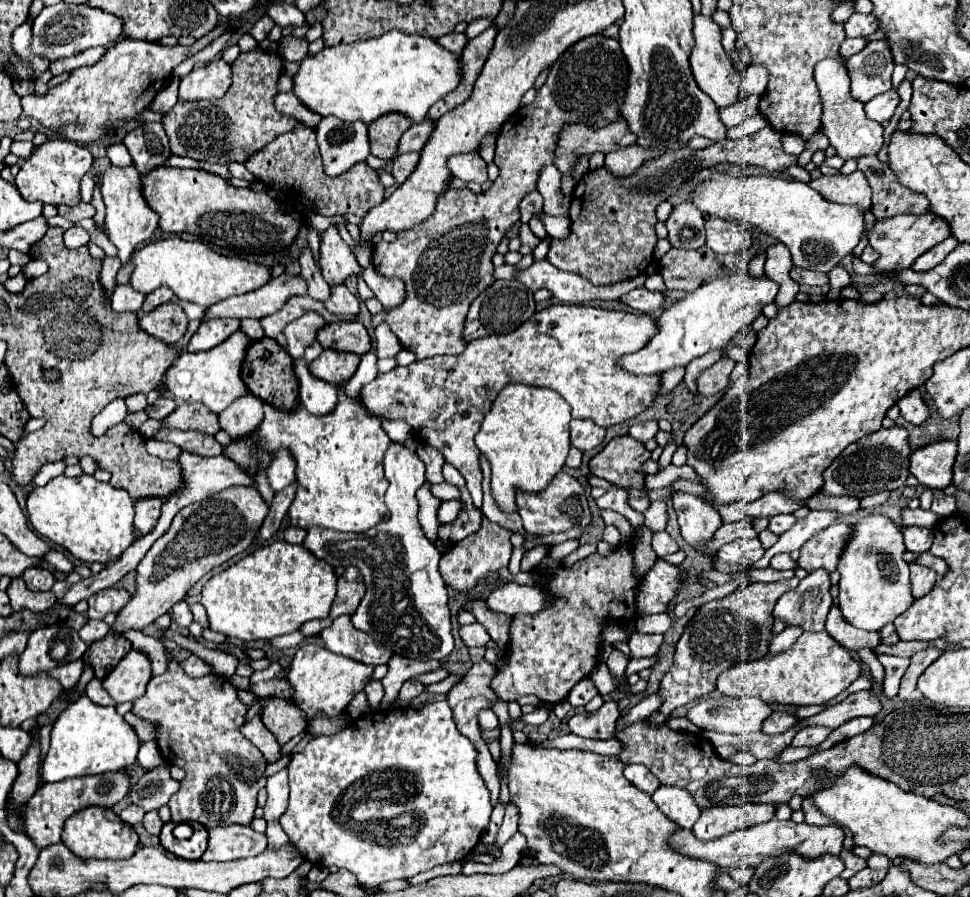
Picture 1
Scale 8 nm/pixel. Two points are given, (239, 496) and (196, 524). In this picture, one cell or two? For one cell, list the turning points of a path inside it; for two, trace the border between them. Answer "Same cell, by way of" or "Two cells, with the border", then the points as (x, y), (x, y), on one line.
Same cell, by way of (214, 506)

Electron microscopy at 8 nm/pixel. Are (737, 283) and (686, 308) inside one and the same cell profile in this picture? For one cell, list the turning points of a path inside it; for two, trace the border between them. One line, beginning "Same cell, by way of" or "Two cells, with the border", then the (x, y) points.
Same cell, by way of (731, 295)

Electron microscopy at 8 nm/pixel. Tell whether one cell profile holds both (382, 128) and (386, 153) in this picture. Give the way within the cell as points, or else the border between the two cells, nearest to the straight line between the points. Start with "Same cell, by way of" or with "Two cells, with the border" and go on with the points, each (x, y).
Same cell, by way of (386, 141)

